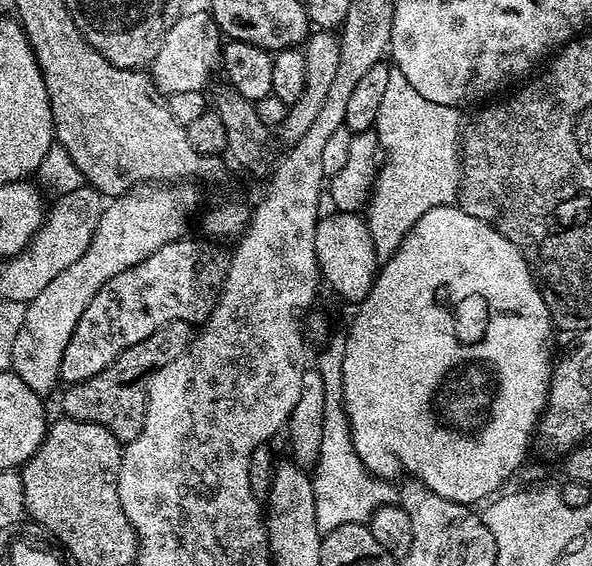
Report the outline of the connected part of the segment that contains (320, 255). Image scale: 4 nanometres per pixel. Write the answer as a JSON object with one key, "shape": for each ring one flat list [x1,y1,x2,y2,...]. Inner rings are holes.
{"shape":[[335,211,323,215,315,228,315,256,323,281,344,300,359,304,368,296,380,268,367,221,353,212]]}

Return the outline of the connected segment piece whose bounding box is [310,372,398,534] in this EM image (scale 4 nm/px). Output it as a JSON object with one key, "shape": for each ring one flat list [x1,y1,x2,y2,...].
{"shape":[[324,372,323,381,323,425,322,446,315,467,311,469,312,489,314,490,314,518,318,518,318,530,323,534,330,530,338,530,338,526,347,524,362,524,368,521,374,514,374,510,382,504,393,503,397,499,398,492,391,488,386,481,380,480,379,475,368,471,367,466,358,458,352,441,350,430,350,418,344,409,344,395,342,394,342,372]]}

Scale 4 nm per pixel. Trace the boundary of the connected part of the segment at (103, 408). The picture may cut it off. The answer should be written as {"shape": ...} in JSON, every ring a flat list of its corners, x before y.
{"shape":[[175,320,166,322,166,326,158,326,150,338,142,338,134,346,130,346,122,354,106,366,94,378,86,378,77,384,69,384,63,390,64,397,60,404,64,407,63,415,70,420,82,422,94,422,98,426,104,426,122,442,138,438,142,434,144,425,144,401,148,399,148,379,166,362,174,362,190,345,194,335,193,325]]}

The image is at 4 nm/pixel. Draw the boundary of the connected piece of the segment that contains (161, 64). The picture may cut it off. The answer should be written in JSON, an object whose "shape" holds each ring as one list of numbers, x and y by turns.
{"shape":[[207,11,182,14,170,26,170,30,164,39,162,50,152,60,150,75,156,83,157,93,165,97,174,94,182,94,182,90,198,90,204,92,207,89,208,79,212,71,219,69,222,64,222,33,219,26,212,21]]}

